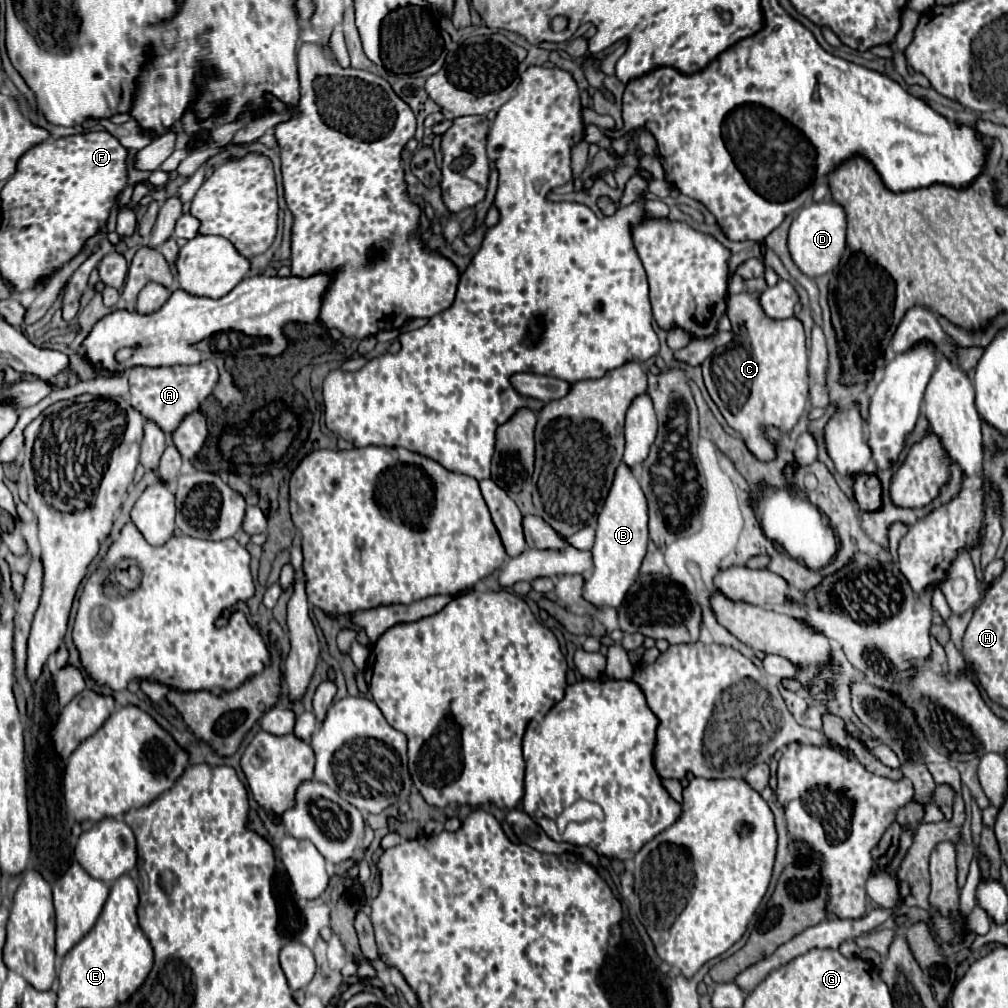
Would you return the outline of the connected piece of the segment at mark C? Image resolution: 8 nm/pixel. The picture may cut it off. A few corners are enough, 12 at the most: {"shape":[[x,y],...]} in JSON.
{"shape":[[729,294],[733,342],[701,369],[759,460],[809,400],[801,320]]}

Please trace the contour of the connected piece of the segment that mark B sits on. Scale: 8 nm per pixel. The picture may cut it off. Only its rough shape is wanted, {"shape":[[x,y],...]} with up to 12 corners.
{"shape":[[621,462],[583,596],[617,608],[647,550],[647,500]]}

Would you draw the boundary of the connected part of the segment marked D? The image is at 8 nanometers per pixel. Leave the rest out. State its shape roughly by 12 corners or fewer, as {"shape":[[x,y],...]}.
{"shape":[[835,202],[801,208],[789,230],[793,262],[809,278],[845,250]]}

